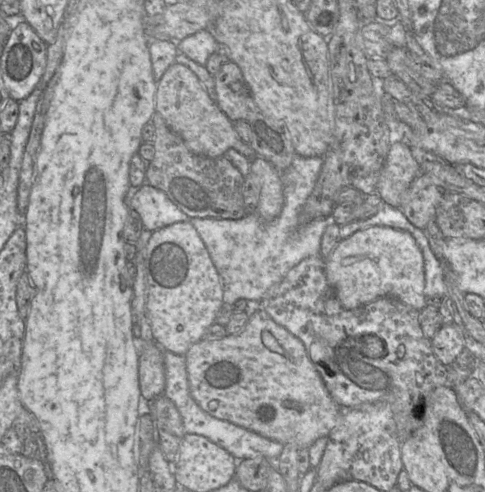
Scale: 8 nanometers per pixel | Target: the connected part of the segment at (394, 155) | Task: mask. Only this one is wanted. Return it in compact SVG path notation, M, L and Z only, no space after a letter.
M393 141L381 170L376 193L382 201L400 209L401 195L420 174L420 166L406 142Z

